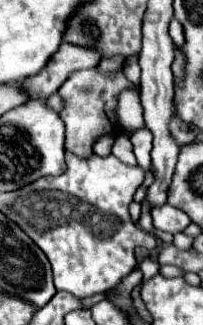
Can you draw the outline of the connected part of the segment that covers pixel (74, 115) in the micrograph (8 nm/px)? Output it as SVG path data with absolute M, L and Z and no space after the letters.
M96 69L72 73L66 83L58 89L60 97L66 101L60 117L66 125L66 149L70 149L78 157L88 157L92 153L92 141L102 133L120 133L116 121L116 97L124 87L132 83L124 77L122 71L114 75L100 75Z

